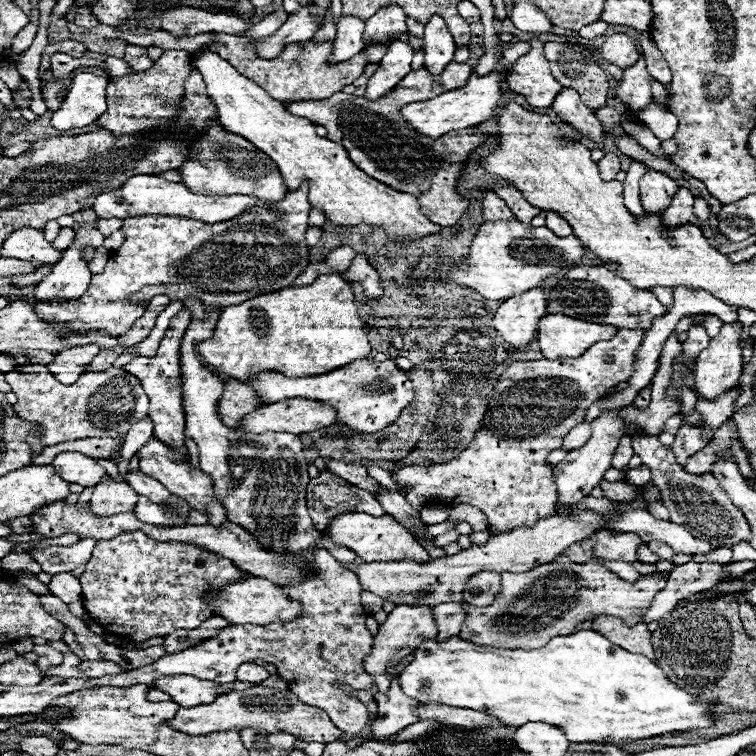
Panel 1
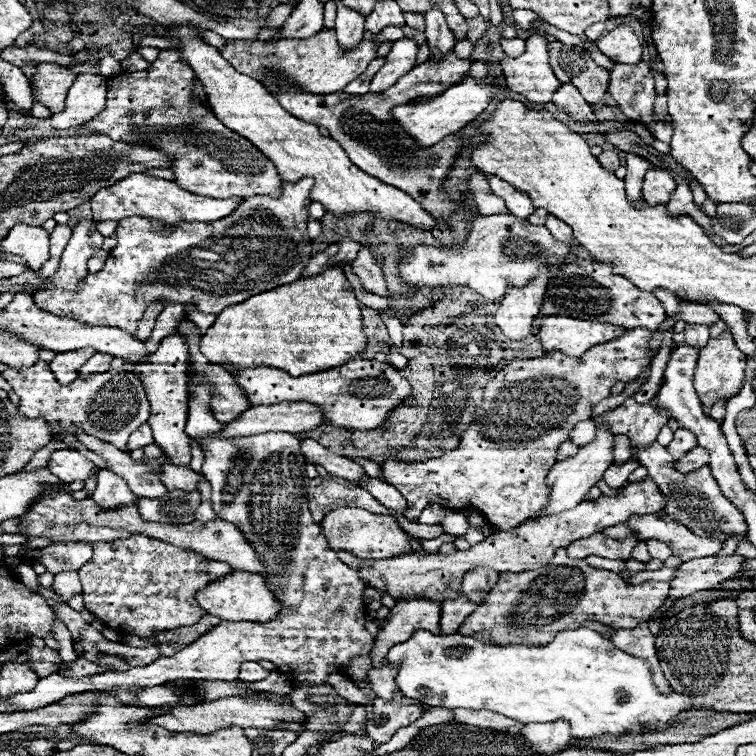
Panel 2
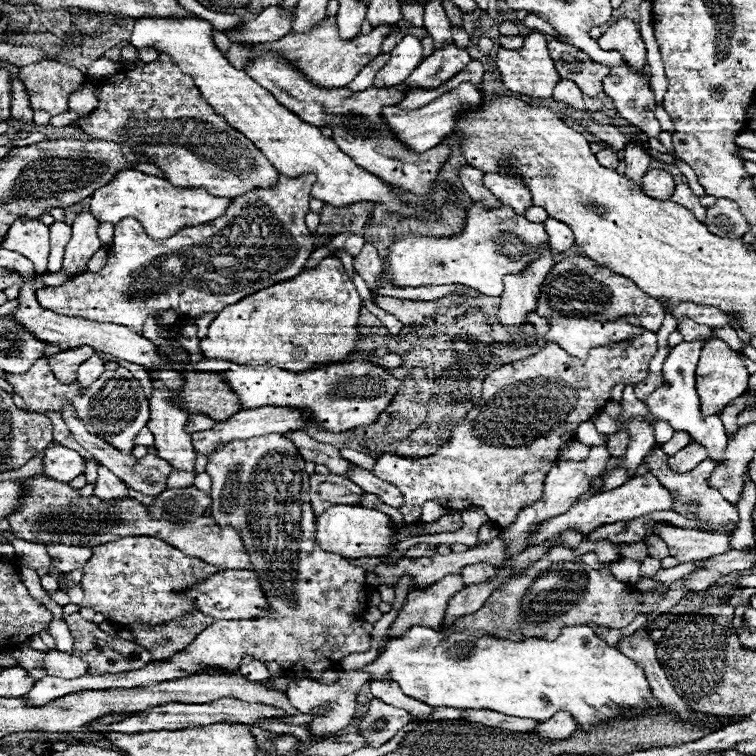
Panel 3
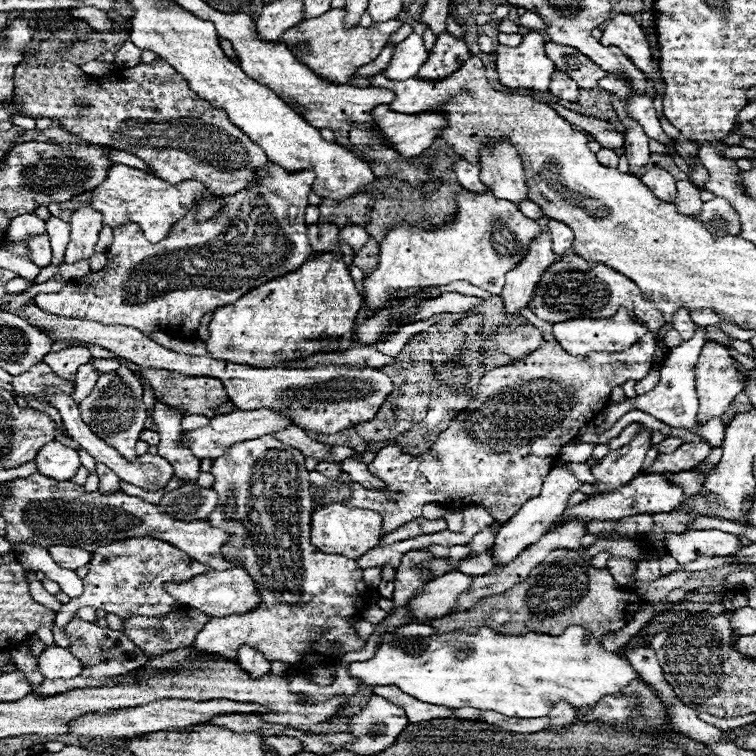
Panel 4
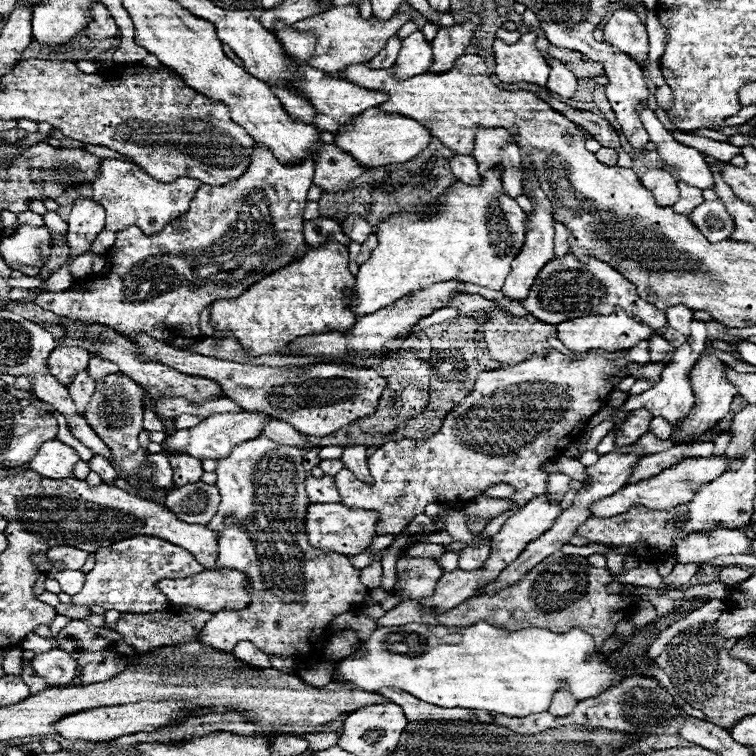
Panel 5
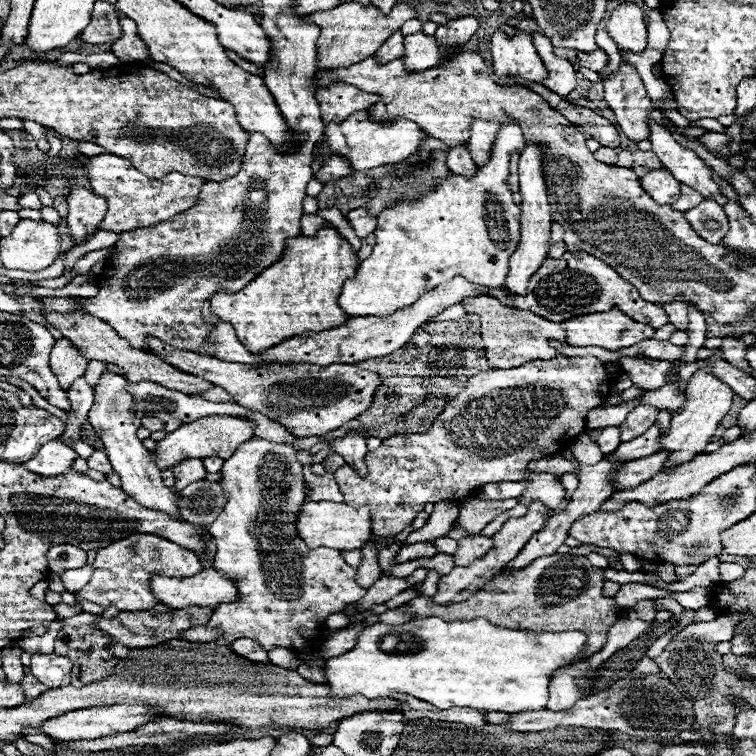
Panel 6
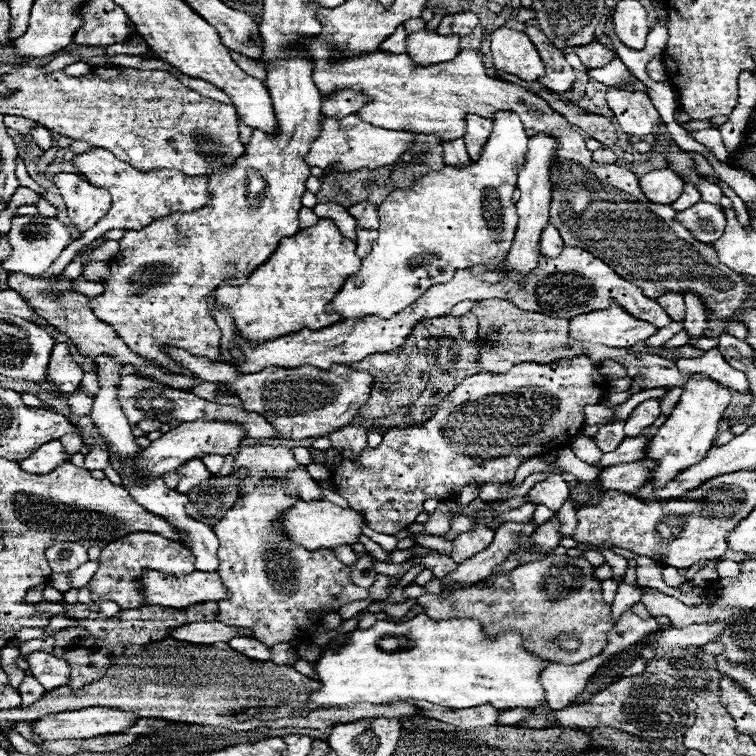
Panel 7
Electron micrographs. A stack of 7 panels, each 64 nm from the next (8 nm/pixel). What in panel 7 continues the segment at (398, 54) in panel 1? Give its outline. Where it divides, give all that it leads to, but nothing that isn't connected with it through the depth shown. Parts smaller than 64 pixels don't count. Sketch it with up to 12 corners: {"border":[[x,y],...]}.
{"border":[[414,32],[406,38],[414,64],[452,60],[458,36]]}

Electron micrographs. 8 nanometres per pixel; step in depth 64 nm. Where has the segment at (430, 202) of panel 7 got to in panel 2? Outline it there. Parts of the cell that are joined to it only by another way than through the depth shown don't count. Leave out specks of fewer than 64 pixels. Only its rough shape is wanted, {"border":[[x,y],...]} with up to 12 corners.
{"border":[[512,214],[476,216],[464,246],[402,250],[408,284],[488,300],[568,264],[574,242]]}

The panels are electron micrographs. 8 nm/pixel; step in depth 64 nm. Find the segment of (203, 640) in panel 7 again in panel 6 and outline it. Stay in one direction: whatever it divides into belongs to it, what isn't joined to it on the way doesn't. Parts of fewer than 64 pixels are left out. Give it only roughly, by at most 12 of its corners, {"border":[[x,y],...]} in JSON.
{"border":[[194,626],[184,632],[184,640],[214,640],[222,630]]}

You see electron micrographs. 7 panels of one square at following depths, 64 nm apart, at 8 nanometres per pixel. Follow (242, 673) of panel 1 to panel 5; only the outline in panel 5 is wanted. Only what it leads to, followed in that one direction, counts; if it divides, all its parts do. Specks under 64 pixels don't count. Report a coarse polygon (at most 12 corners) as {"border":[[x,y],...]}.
{"border":[[250,642],[236,644],[234,656],[258,670],[270,668],[268,656]]}

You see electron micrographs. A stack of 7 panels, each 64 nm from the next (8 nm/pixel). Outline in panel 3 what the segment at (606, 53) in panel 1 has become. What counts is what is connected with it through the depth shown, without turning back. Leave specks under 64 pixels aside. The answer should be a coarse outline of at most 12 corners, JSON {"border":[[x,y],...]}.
{"border":[[626,18],[598,38],[632,68],[646,68],[646,46]]}

